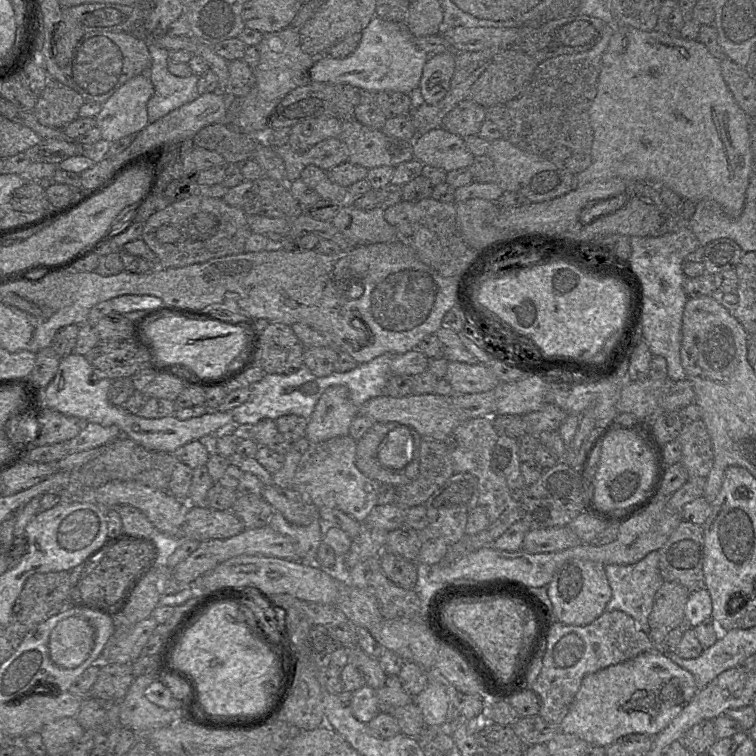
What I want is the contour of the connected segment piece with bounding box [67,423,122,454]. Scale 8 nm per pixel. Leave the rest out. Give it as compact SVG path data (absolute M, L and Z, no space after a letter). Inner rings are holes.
M87 423L83 430L68 442L68 454L90 450L122 437L121 430L115 425Z

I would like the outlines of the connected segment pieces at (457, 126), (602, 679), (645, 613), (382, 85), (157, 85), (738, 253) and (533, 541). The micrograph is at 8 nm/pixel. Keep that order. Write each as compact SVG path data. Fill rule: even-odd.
M470 97L459 102L442 120L441 127L462 138L477 135L486 119L486 108Z
M655 647L631 660L586 675L560 723L561 730L577 735L589 745L602 747L633 733L653 737L679 715L698 690L694 676Z
M652 551L639 562L631 565L605 565L605 572L611 587L611 599L606 605L606 611L625 612L636 620L645 633L649 634L649 615L654 597L664 582L659 571L659 552Z
M375 16L361 32L356 50L343 59L324 55L316 58L309 70L311 82L349 84L372 92L396 91L409 94L420 85L423 67L429 56L415 44L415 37L405 23Z
M149 42L148 49L152 59L148 77L154 87L154 93L147 103L148 121L151 123L200 95L197 75L179 77L172 74L168 70L169 51L152 42Z
M714 240L704 247L705 273L715 275L726 270L735 270L742 256L742 249L733 240Z
M568 526L532 528L524 537L522 550L531 554L549 553L575 547L581 543Z

